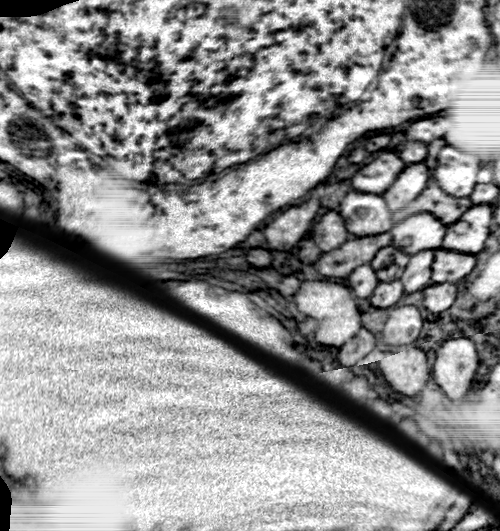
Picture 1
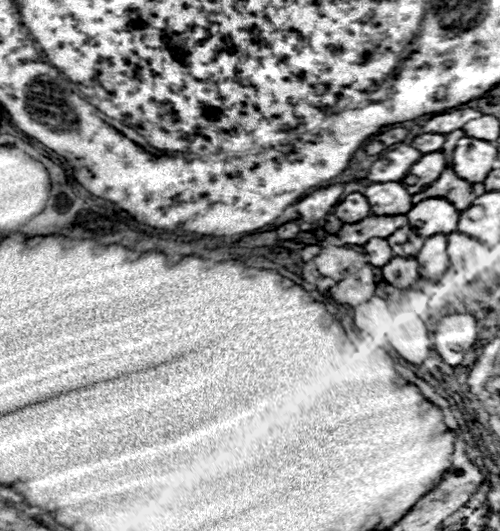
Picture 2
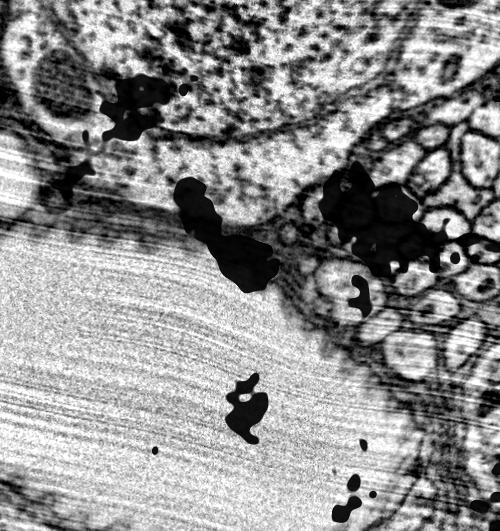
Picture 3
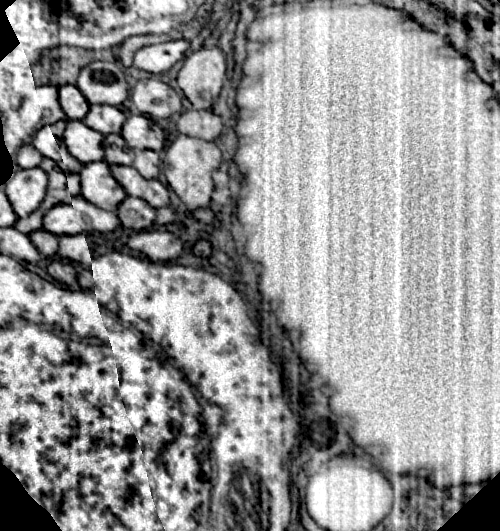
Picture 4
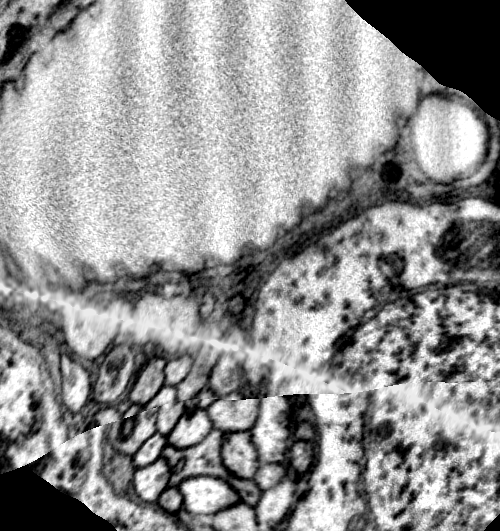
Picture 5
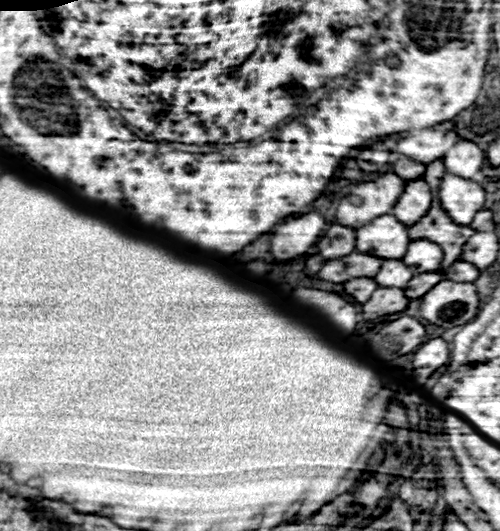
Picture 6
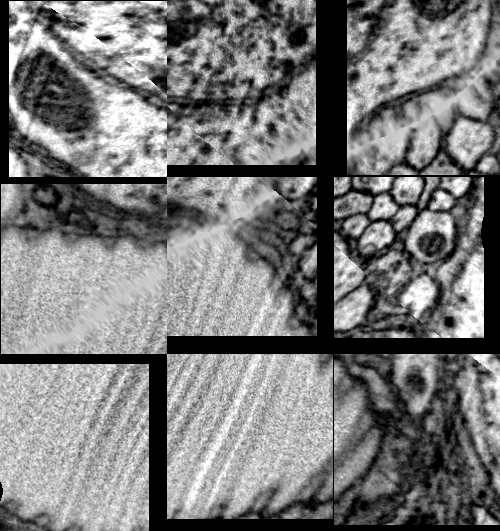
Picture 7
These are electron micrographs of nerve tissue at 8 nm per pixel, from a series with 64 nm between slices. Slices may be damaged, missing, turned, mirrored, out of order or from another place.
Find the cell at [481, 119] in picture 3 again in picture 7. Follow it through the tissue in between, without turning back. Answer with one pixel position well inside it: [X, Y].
[476, 102]

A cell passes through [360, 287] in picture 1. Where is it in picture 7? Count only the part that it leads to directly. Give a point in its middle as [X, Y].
[355, 226]

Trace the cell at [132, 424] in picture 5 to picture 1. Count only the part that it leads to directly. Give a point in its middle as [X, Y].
[438, 299]

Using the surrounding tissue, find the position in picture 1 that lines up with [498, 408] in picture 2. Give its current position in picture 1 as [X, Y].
[497, 450]

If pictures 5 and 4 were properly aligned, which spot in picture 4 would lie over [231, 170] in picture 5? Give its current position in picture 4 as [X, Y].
[336, 258]

